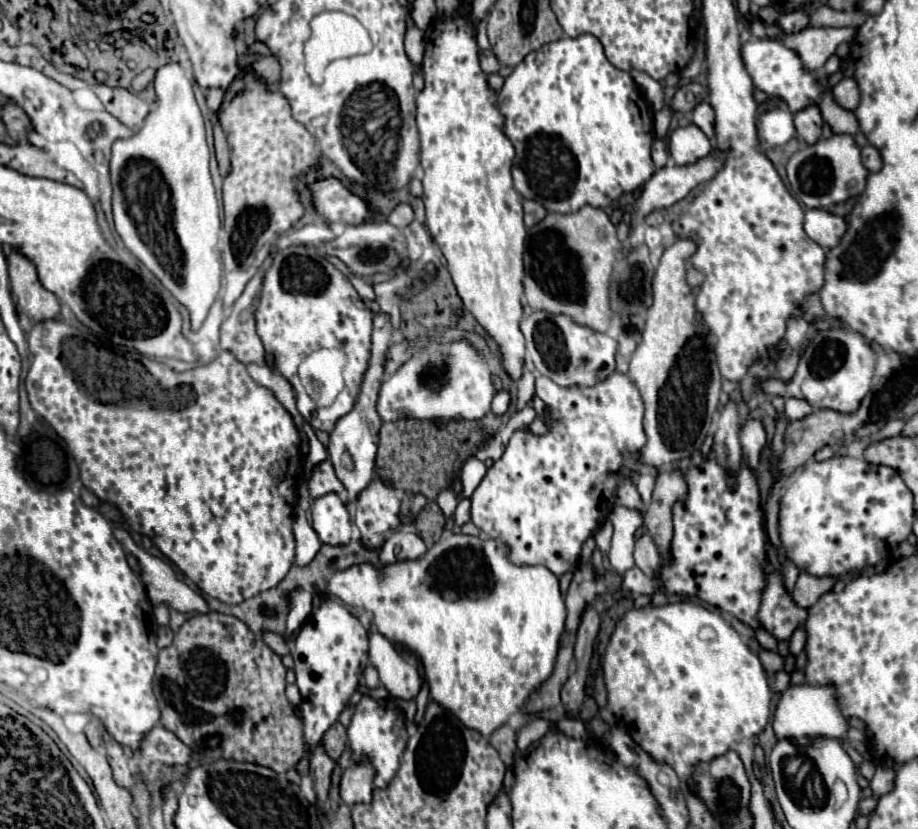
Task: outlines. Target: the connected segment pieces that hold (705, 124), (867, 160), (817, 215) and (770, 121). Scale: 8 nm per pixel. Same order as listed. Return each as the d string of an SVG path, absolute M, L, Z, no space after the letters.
M700 102L694 110L692 110L692 122L708 136L714 138L714 110L708 102Z
M864 146L862 148L862 164L868 168L868 172L878 172L882 168L882 158L874 146Z
M808 210L804 218L806 234L824 248L834 248L846 232L846 222L826 210Z
M772 108L772 110L762 112L760 122L758 122L758 134L766 146L786 144L796 134L792 112L782 110L782 108Z

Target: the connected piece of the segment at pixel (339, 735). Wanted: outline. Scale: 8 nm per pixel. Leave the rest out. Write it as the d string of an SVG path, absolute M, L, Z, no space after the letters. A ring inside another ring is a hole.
M336 722L334 726L330 726L330 730L326 730L324 740L322 740L322 748L326 750L326 754L332 760L340 758L340 754L346 748L346 728L340 722Z

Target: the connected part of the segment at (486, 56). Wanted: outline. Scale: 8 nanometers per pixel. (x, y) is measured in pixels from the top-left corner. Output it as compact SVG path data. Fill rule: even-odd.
M480 50L478 52L478 58L480 58L480 68L486 74L492 74L492 72L498 72L500 70L500 62L494 58L492 50Z

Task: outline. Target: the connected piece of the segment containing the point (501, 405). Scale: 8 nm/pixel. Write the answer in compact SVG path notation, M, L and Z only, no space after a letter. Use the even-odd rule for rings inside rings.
M501 390L497 392L491 405L493 413L499 416L503 415L509 409L510 402L511 396L508 391Z

